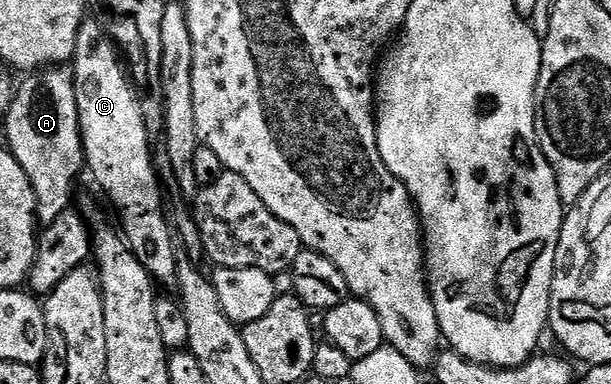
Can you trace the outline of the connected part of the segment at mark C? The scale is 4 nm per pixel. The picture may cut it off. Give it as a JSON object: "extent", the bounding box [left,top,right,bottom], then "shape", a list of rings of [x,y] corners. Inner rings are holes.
{"extent":[73,18,180,284],"shape":[[[84,18],[83,28],[77,33],[73,60],[85,167],[88,172],[91,170],[96,185],[119,210],[119,219],[123,222],[121,234],[133,249],[137,261],[145,265],[156,284],[174,284],[180,256],[175,255],[177,239],[172,224],[168,216],[167,219],[163,216],[165,191],[155,170],[153,143],[147,138],[143,104],[128,72],[125,67],[123,72],[119,64],[119,55],[106,29],[91,18]]]}

